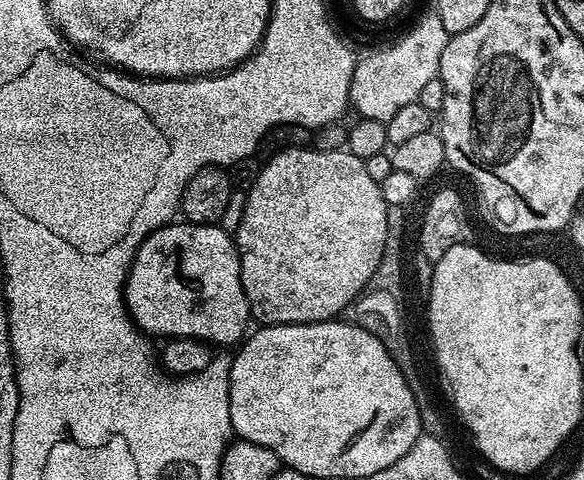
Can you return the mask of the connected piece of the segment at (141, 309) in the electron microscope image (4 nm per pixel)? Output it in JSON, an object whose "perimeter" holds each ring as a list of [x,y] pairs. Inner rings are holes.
{"perimeter":[[[179,220],[154,230],[135,252],[127,276],[125,301],[130,317],[140,331],[148,335],[167,334],[171,338],[199,337],[209,344],[238,343],[245,334],[243,325],[247,318],[252,317],[251,306],[247,303],[241,284],[239,247],[236,239],[219,224],[196,224]]]}

